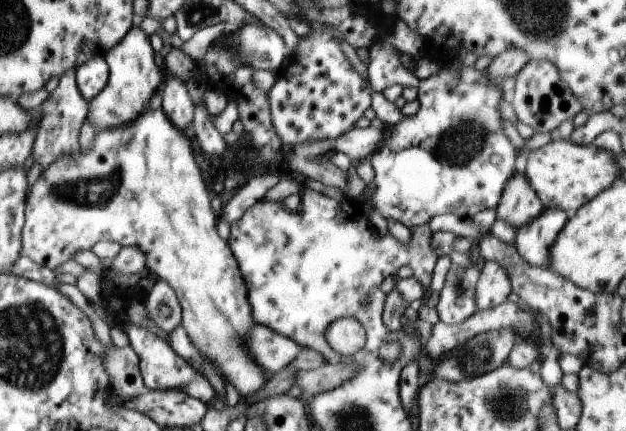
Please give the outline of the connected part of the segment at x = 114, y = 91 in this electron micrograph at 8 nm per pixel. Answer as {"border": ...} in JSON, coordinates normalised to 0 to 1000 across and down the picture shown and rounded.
{"border":[[[216,53],[203,81],[168,128],[176,183],[171,197],[141,237],[137,276],[149,290],[155,313],[174,297],[201,292],[214,283],[238,248],[238,232],[254,213],[264,188],[262,155],[251,153],[248,118],[235,81]]]}

